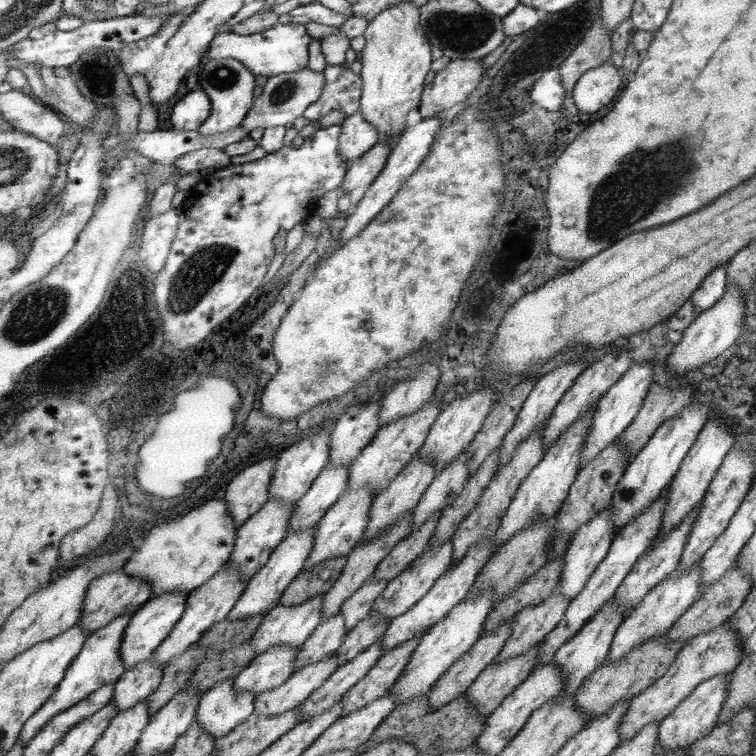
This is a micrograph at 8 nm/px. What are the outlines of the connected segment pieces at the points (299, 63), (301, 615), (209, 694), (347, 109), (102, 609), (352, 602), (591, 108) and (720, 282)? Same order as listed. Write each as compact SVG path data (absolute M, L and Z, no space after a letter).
M276 24L264 32L251 36L241 36L238 33L220 32L210 44L207 52L210 59L240 60L254 76L264 76L270 79L278 74L300 73L307 68L308 46L311 37L302 24Z
M324 593L294 606L278 604L272 611L264 614L262 622L251 637L255 657L265 654L273 646L283 645L300 649L322 622L323 598Z
M223 680L207 690L197 706L196 722L215 738L228 735L256 710L256 695L237 692L233 680Z
M327 66L322 72L324 90L316 102L310 103L303 117L308 120L321 120L332 110L341 110L348 117L361 106L361 92L364 84L361 76L354 74L348 66Z
M121 570L106 573L106 575L99 576L89 584L88 591L85 594L84 607L82 607L82 618L78 620L78 625L93 635L98 631L110 625L118 616L126 616L129 612L135 612L144 604L149 602L153 592L151 586L145 580L138 580L129 576L129 574L122 573Z
M371 578L369 582L354 592L345 604L341 607L346 631L350 632L358 623L366 619L373 609L374 601L382 594L387 587L388 580Z
M607 62L587 71L573 88L573 100L581 115L594 114L614 100L622 86L617 67Z
M727 264L715 268L706 280L702 281L702 286L698 288L698 292L694 292L688 300L696 309L696 312L701 313L704 310L712 308L723 297L724 290L727 284L726 276Z

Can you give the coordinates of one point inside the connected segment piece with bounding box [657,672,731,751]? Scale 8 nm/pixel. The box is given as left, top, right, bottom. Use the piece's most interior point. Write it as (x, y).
(696, 716)

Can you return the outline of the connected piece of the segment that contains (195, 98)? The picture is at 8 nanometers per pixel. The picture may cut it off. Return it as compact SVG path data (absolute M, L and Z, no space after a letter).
M202 89L190 90L176 102L170 114L172 126L176 131L198 130L198 127L209 118L212 111L212 100Z

